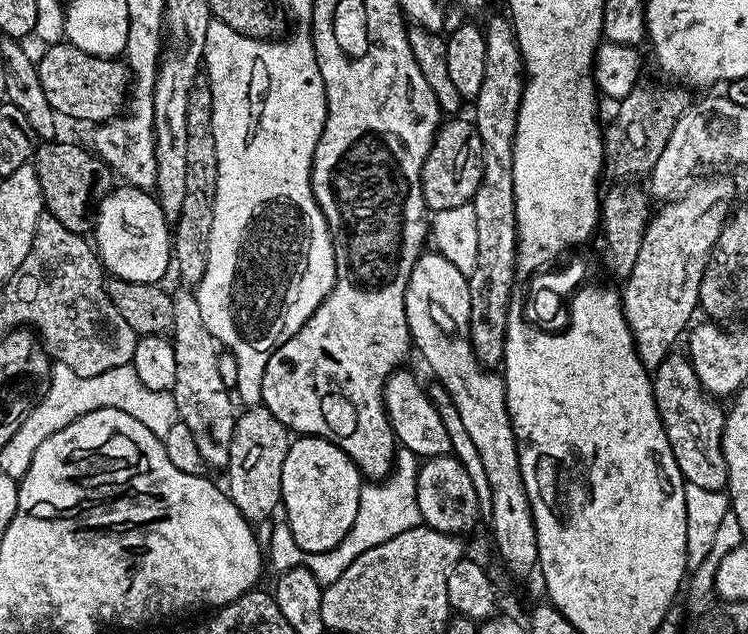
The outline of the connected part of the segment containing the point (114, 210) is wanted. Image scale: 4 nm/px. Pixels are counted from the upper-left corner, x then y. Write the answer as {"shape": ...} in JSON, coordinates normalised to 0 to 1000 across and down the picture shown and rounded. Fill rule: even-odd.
{"shape":[[[159,293],[126,334],[126,390],[146,437],[191,448],[214,448],[231,415],[227,350],[217,338],[213,314],[202,301]]]}

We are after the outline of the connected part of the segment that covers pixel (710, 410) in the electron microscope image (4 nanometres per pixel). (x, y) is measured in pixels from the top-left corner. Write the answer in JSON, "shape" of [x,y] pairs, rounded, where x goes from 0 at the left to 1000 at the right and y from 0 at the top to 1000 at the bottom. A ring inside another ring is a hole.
{"shape":[[[901,552],[870,588],[872,620],[880,640],[880,653],[885,659],[885,672],[890,678],[890,691],[896,697],[896,710],[901,729],[906,729],[909,749],[916,759],[928,767],[939,767],[941,773],[968,773],[973,767],[973,741],[971,722],[965,716],[965,685],[968,683],[969,651],[956,629],[948,623],[933,590],[929,588],[921,563],[913,554]]]}

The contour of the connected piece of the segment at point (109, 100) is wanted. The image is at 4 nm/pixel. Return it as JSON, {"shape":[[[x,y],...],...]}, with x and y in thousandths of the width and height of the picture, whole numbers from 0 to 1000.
{"shape":[[[82,66],[67,71],[51,88],[49,107],[56,142],[76,185],[119,189],[119,197],[127,199],[150,188],[167,169],[174,145],[174,115],[164,93],[115,85],[115,79]]]}

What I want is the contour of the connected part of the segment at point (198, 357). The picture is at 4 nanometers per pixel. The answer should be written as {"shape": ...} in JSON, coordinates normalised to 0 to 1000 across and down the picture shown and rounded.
{"shape":[[[234,456],[230,465],[233,508],[227,533],[235,565],[235,603],[230,620],[242,667],[259,685],[266,719],[277,737],[297,741],[306,729],[307,696],[316,669],[316,637],[309,614],[301,609],[291,585],[294,552],[270,503],[262,465],[255,456],[242,456]]]}

